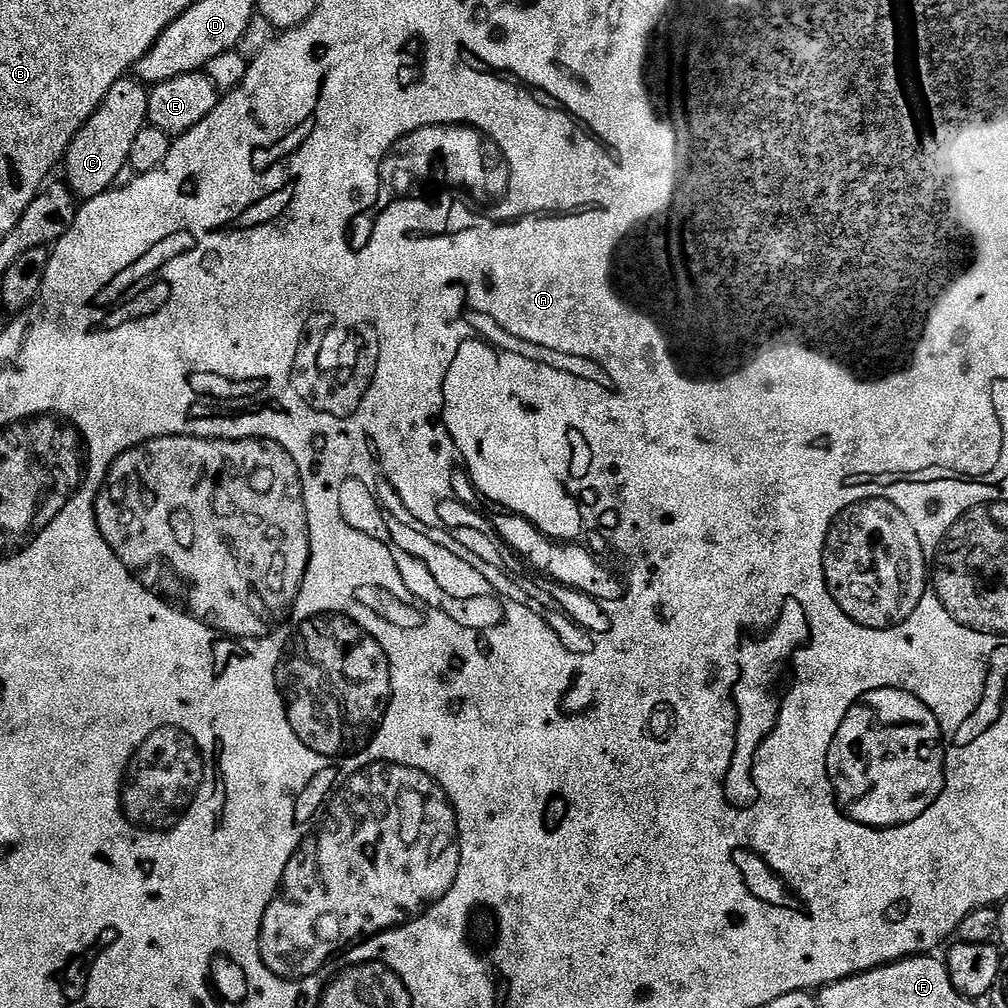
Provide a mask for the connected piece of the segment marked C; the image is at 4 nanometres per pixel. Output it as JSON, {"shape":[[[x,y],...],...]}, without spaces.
{"shape":[[[135,78],[114,82],[114,86],[110,86],[110,94],[106,94],[100,104],[100,109],[72,140],[66,157],[66,183],[81,201],[92,200],[109,191],[119,181],[116,179],[126,172],[130,146],[148,124],[148,93],[149,89]]]}

